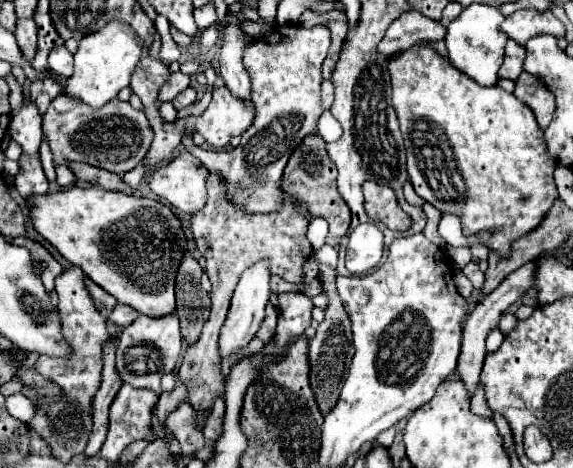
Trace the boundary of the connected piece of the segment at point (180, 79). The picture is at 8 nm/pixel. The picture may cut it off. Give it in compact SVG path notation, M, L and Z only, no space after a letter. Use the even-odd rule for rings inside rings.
M181 71L179 73L171 73L169 79L163 85L163 93L161 93L161 99L157 99L157 105L165 103L165 101L173 101L183 89L189 87L189 83L191 83L189 75L183 75Z

